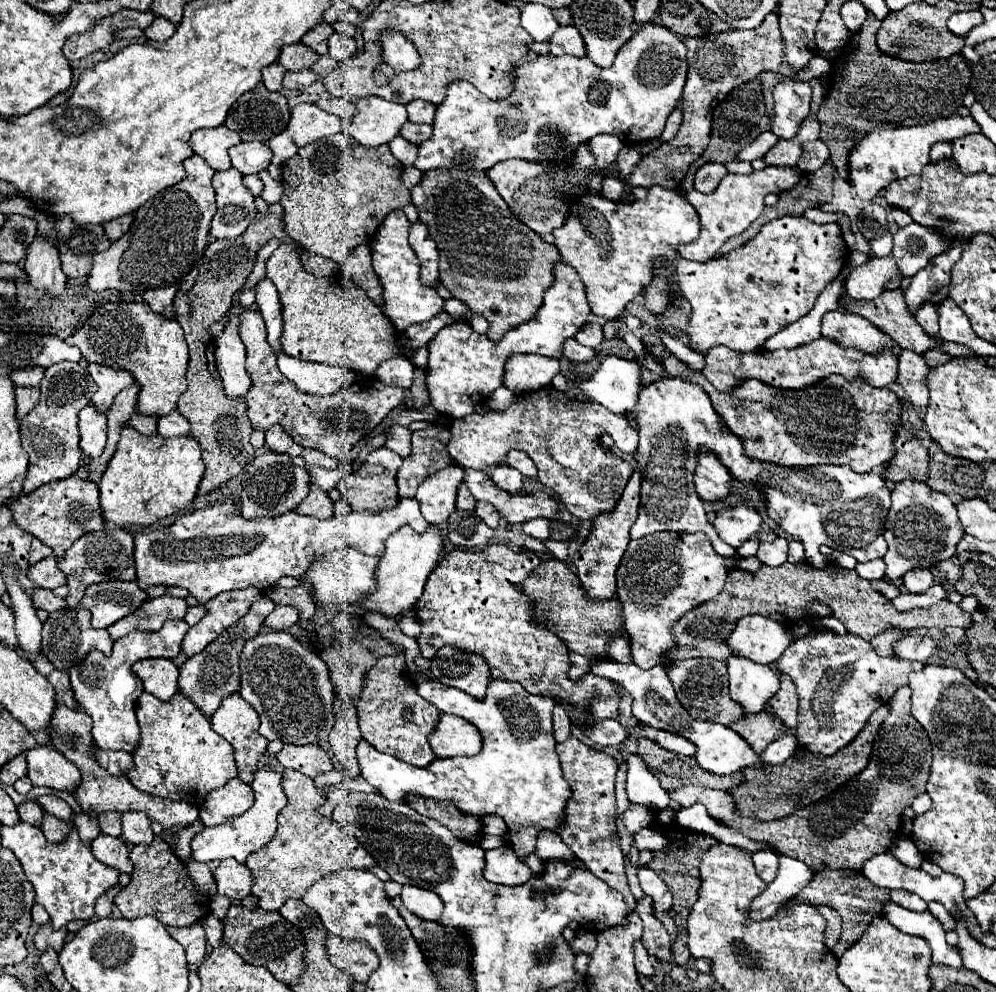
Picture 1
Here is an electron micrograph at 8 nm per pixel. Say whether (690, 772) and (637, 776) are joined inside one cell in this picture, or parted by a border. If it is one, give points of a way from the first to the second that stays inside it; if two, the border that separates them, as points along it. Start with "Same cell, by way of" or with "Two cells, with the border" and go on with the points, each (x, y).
Two cells, with the border (636, 753), (643, 758), (651, 774), (661, 784), (661, 788), (668, 791)

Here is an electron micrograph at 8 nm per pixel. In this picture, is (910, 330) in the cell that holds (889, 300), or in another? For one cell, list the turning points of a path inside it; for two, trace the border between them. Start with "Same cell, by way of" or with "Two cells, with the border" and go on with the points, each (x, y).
Same cell, by way of (900, 317)

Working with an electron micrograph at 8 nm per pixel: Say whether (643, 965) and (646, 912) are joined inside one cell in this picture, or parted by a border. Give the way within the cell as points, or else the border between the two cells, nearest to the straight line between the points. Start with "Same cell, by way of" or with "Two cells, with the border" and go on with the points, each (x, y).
Two cells, with the border (641, 941), (643, 943), (643, 946), (647, 949), (647, 952), (650, 954), (650, 957), (652, 957), (654, 960)

